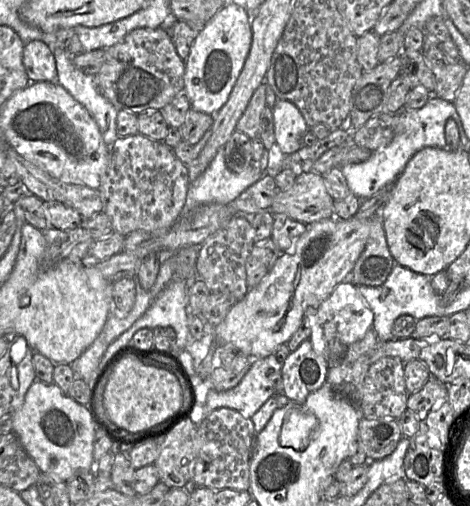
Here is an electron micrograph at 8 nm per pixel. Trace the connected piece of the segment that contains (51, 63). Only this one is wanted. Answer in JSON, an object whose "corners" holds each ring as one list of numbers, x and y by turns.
{"corners":[[33,40,25,43,23,64,30,83,56,82,57,68,54,54,43,41]]}

